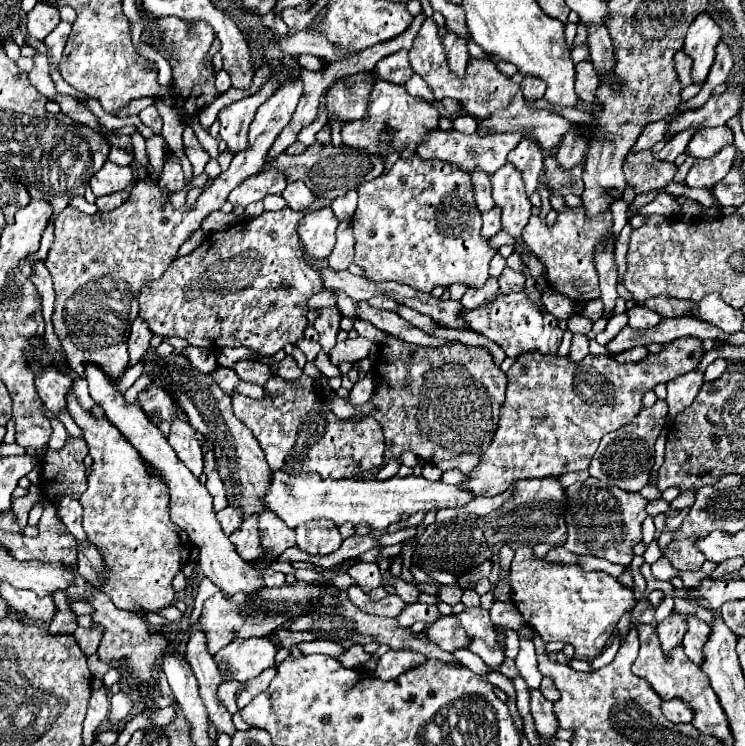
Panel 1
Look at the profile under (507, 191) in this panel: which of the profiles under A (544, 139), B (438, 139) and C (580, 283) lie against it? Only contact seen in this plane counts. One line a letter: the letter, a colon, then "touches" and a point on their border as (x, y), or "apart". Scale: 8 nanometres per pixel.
A: apart
B: touches (498, 168)
C: touches (523, 227)

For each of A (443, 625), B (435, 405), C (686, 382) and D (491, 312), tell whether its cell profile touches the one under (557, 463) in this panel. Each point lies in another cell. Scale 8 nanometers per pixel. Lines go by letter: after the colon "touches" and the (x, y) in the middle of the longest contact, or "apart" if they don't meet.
A: apart
B: touches (497, 426)
C: touches (682, 375)
D: touches (535, 351)

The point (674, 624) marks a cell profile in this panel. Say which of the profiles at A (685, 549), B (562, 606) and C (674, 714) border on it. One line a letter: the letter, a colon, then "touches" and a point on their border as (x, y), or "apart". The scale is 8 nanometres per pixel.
A: apart
B: apart
C: apart

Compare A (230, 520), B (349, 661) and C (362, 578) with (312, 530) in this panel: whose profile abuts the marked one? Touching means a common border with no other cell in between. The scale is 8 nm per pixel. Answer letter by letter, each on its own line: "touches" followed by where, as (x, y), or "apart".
A: apart
B: apart
C: apart

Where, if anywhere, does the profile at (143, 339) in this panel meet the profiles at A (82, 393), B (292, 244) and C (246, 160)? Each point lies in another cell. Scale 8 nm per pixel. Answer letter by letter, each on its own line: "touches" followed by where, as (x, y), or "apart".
A: apart
B: touches (147, 324)
C: touches (130, 327)

